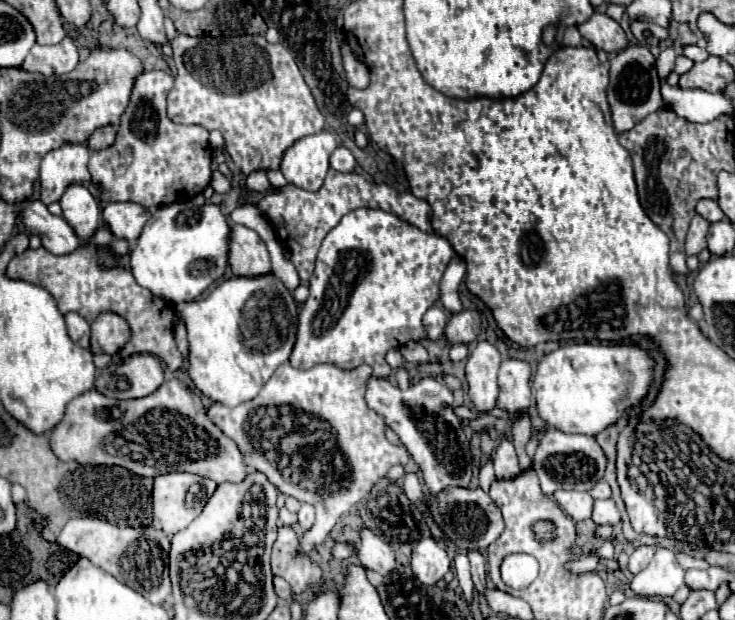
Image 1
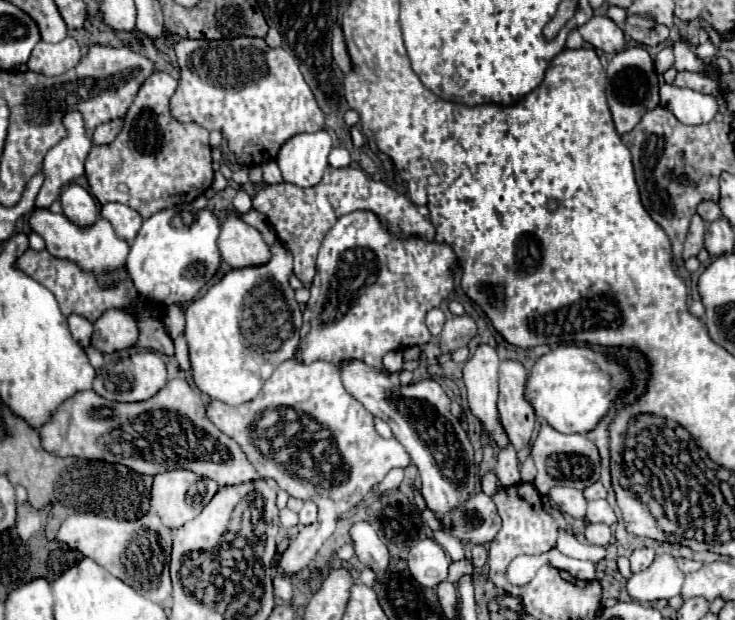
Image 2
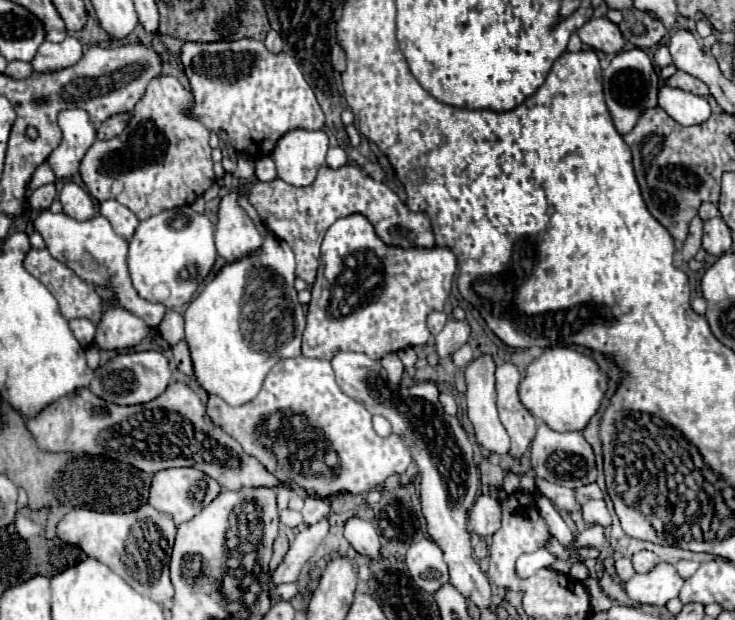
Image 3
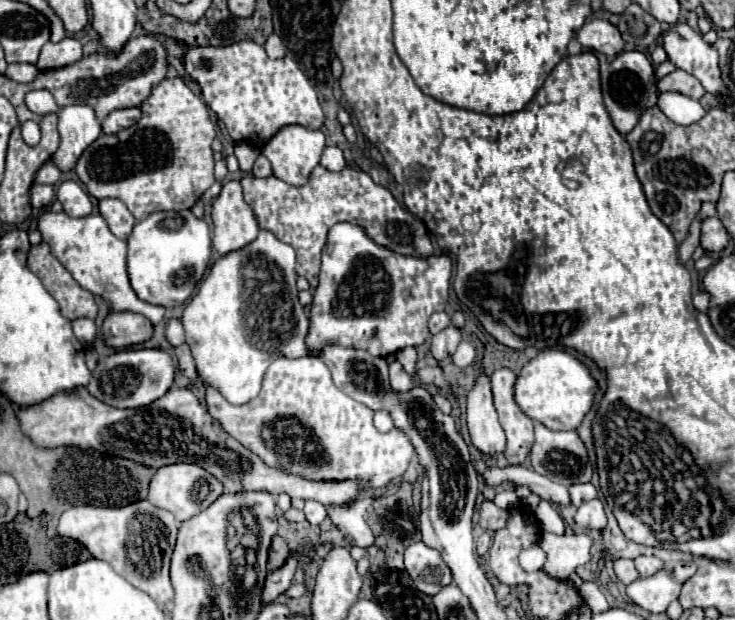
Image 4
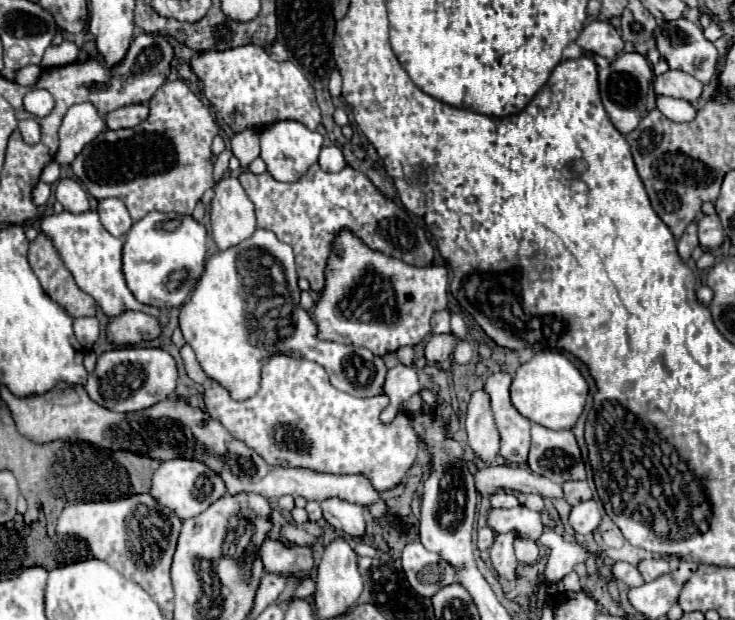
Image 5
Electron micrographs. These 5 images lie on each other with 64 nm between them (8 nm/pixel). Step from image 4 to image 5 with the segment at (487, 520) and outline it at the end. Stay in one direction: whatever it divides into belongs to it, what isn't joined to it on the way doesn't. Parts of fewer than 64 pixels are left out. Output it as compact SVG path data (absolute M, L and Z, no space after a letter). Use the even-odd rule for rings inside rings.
M524 506L496 510L492 508L488 514L488 526L498 534L512 532L522 540L538 540L542 536L542 518L538 512L532 512Z

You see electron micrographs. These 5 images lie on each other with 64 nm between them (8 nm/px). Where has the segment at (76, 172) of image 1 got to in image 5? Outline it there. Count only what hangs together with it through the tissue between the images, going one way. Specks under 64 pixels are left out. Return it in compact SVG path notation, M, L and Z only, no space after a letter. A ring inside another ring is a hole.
M92 102L74 104L60 126L60 148L56 154L58 164L70 164L76 154L92 142L106 128L104 118ZM41 181L36 184L36 188L34 188L34 202L38 204L38 206L44 206L50 198L51 189L48 184L42 184Z

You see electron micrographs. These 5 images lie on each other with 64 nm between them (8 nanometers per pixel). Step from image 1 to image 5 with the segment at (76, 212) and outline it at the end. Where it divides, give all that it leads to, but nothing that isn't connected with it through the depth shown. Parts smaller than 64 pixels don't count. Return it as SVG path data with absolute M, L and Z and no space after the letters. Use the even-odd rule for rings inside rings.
M62 178L56 182L56 190L54 190L56 200L64 206L64 210L68 212L86 212L90 208L88 204L88 194L82 190L82 186L72 180L72 178Z

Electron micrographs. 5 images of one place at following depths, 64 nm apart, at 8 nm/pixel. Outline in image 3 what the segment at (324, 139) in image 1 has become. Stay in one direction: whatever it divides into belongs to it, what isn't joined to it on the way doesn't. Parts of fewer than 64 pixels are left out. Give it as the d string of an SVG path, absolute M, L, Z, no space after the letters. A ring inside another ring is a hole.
M290 130L276 142L272 160L278 178L292 186L308 186L316 178L318 168L324 164L328 150L328 136L322 130Z

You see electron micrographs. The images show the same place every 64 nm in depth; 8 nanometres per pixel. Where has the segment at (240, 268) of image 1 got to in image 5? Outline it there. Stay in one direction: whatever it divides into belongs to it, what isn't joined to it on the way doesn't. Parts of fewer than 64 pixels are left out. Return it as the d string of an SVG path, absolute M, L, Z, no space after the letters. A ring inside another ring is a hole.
M224 176L214 186L214 198L210 204L212 238L220 250L240 244L256 230L254 204L238 178Z

